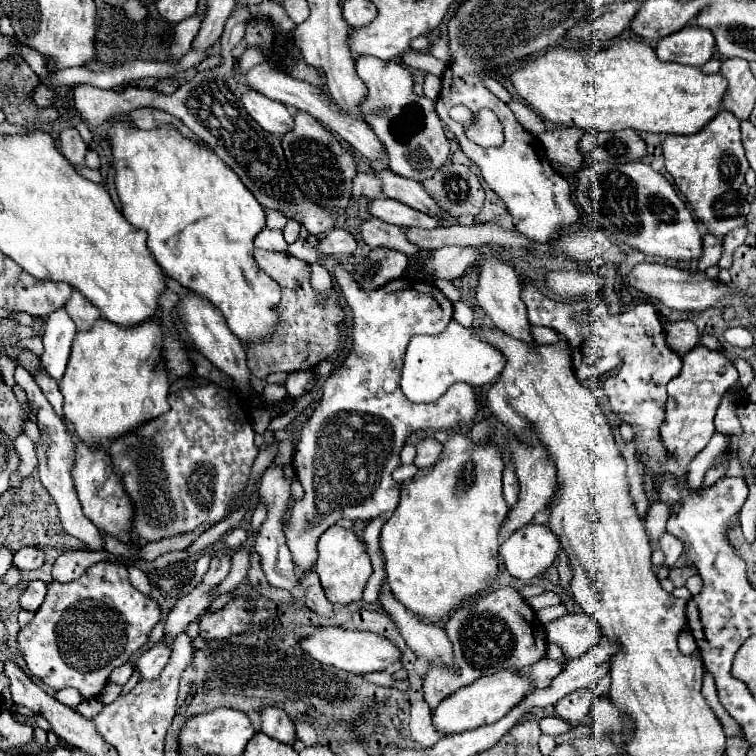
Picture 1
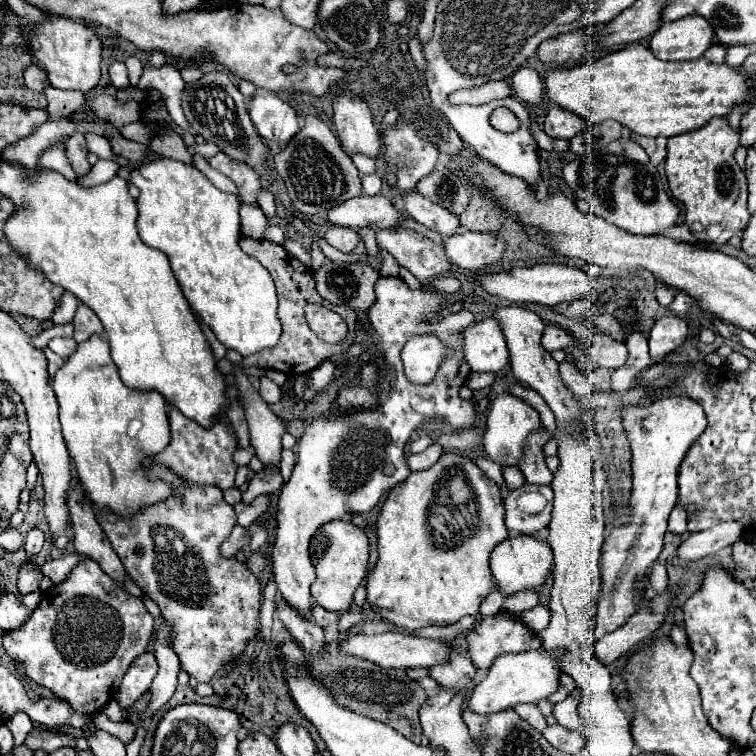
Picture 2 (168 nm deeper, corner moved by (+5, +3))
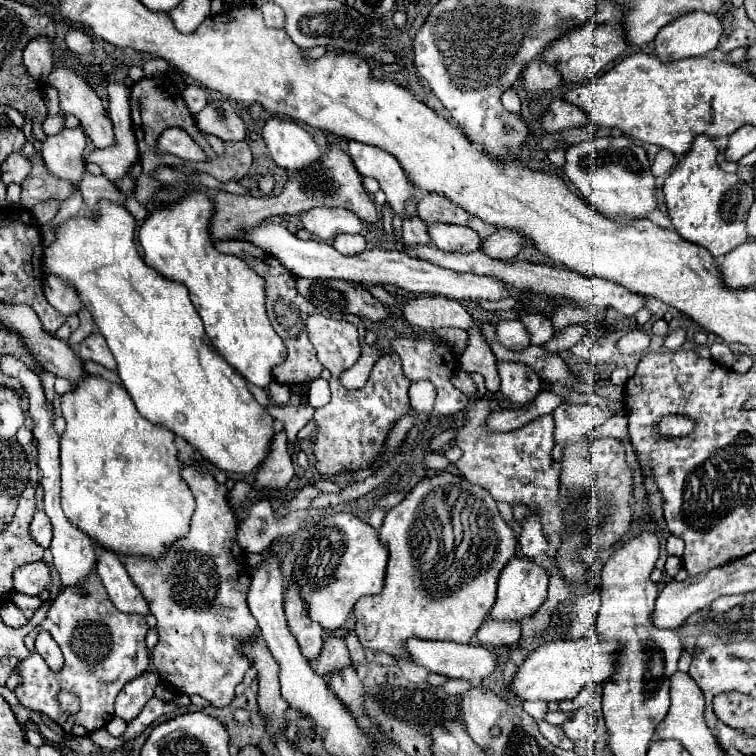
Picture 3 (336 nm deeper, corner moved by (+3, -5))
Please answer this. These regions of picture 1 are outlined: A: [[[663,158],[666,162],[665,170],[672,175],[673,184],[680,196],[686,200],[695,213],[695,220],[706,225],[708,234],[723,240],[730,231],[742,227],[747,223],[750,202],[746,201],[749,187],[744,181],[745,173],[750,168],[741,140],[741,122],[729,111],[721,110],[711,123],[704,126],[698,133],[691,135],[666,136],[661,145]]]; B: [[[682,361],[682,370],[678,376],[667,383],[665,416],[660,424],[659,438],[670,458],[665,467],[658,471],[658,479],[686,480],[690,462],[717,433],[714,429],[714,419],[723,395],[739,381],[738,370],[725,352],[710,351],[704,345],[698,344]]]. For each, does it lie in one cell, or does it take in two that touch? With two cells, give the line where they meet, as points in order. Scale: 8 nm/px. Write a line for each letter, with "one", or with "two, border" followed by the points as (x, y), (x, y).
A: one
B: one

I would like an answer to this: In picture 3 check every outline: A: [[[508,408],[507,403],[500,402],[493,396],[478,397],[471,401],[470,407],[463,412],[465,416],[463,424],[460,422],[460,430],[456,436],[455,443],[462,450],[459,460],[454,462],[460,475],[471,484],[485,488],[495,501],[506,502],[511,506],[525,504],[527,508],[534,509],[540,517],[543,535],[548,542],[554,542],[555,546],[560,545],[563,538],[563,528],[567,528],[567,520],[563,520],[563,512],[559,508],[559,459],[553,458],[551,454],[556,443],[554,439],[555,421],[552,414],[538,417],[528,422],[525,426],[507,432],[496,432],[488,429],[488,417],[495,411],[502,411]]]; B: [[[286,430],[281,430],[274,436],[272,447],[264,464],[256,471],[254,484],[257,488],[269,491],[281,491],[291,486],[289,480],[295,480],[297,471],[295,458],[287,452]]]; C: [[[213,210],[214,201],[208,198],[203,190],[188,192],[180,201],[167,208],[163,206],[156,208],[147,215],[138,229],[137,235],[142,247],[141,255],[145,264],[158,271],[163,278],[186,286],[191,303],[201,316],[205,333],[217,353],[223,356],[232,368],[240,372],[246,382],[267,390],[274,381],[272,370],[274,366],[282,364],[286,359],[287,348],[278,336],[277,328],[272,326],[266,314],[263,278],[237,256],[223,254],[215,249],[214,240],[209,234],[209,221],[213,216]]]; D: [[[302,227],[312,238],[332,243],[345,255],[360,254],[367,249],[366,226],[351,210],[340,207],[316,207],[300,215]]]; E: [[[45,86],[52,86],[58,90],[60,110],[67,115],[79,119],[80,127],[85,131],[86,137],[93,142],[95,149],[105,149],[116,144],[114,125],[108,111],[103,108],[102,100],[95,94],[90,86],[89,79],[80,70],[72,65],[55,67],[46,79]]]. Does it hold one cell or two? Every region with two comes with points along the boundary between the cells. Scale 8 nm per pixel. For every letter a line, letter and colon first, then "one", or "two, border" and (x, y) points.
A: one
B: one
C: one
D: two, border (363, 233), (340, 233), (332, 243)
E: one

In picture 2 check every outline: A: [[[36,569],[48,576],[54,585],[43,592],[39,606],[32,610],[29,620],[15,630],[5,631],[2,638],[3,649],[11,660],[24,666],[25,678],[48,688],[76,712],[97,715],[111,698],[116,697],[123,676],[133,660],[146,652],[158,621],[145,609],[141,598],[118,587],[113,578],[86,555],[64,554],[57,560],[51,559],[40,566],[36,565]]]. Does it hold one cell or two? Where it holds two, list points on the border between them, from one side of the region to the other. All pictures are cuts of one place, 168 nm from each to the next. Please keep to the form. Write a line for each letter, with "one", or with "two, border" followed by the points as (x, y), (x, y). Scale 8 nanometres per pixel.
A: two, border (89, 559), (81, 561), (65, 579), (54, 585)

